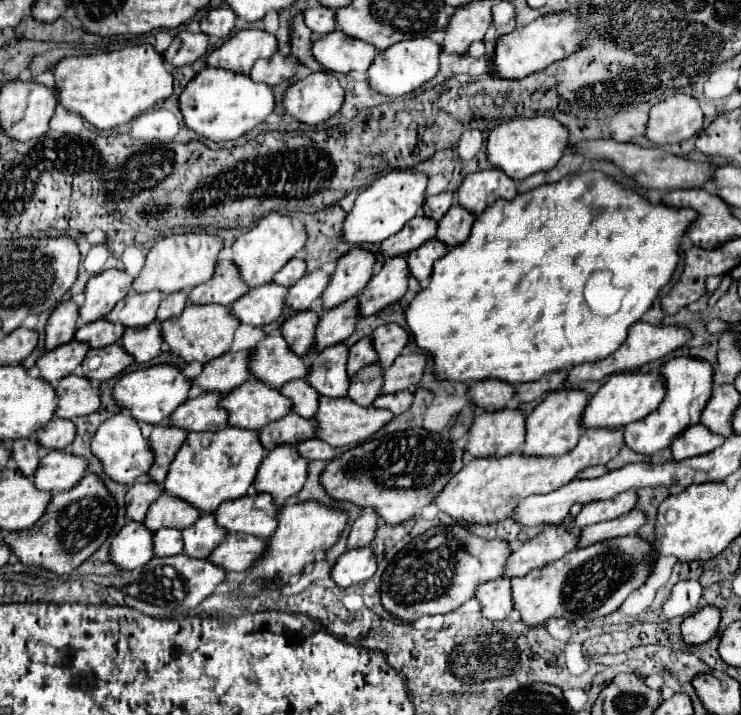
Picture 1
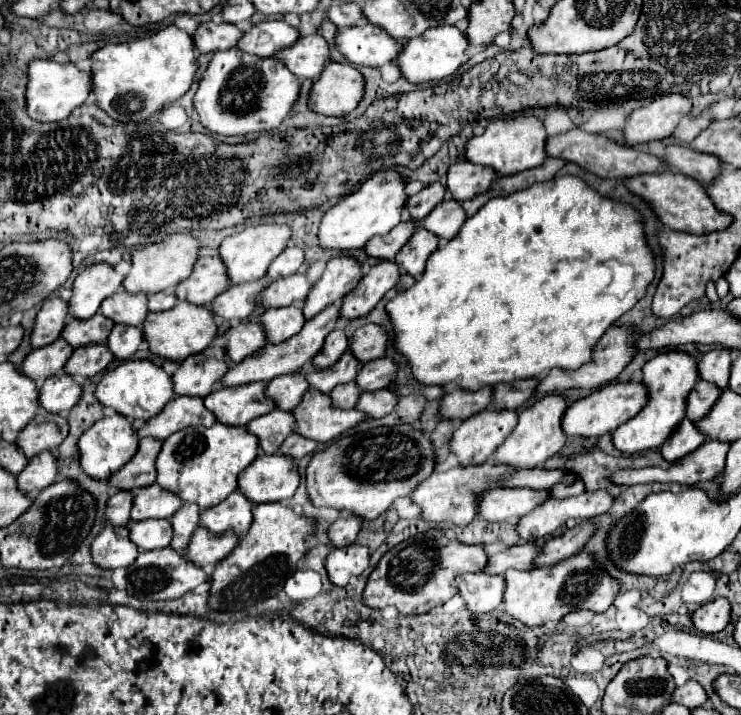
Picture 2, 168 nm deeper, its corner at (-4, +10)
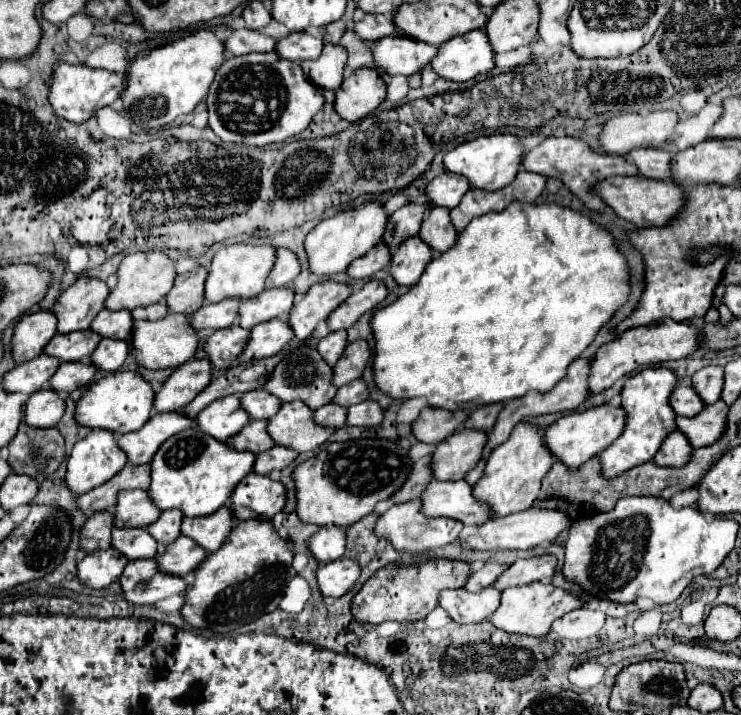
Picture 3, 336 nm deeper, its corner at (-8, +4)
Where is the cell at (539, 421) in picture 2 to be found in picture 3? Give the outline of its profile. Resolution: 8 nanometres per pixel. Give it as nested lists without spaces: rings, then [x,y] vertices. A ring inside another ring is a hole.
[[[518,423],[510,439],[498,445],[490,453],[482,483],[474,485],[474,495],[482,501],[490,501],[490,507],[496,517],[504,517],[504,515],[528,509],[536,501],[540,491],[540,481],[550,471],[554,461],[556,457],[544,443],[544,433],[540,431],[540,427],[534,423]]]

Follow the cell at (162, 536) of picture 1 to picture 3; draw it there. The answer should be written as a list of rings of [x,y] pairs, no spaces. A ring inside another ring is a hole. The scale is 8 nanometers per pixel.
[[[114,529],[112,547],[128,559],[146,559],[158,553],[158,541],[146,529]]]

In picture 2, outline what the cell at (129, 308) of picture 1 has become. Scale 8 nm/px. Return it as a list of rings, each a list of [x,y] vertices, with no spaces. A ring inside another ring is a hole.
[[[120,291],[120,293],[114,293],[108,299],[104,299],[100,305],[100,311],[104,317],[108,317],[116,323],[140,327],[148,313],[146,301],[148,301],[148,297],[144,293],[130,295],[126,291]]]

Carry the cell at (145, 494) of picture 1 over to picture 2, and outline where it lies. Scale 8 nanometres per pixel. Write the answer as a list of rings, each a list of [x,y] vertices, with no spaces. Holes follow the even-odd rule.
[[[116,491],[106,503],[106,521],[114,527],[124,527],[130,521],[132,495],[126,491]]]

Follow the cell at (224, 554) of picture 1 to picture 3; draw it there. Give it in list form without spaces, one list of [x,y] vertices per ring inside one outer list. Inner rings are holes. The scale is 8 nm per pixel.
[[[180,537],[174,541],[174,545],[166,547],[166,553],[162,557],[158,555],[158,565],[162,565],[162,571],[166,569],[172,575],[182,575],[186,581],[192,581],[194,569],[198,569],[206,557],[206,549],[198,547],[194,539]]]

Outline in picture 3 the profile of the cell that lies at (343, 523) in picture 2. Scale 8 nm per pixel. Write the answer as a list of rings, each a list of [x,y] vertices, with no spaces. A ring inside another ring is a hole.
[[[322,527],[316,535],[312,535],[308,549],[320,563],[342,559],[346,551],[346,531],[340,527]]]

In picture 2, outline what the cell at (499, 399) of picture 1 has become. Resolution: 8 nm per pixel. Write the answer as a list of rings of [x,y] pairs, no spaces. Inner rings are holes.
[[[448,385],[444,387],[444,397],[438,407],[440,419],[452,419],[452,421],[464,421],[466,417],[488,409],[492,397],[492,387],[480,389],[476,393],[462,391],[458,385]]]

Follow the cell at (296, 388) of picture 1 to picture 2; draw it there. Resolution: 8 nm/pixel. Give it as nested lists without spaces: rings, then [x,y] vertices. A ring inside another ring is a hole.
[[[298,373],[294,375],[280,375],[276,379],[272,379],[270,383],[266,383],[266,397],[270,397],[276,405],[276,409],[282,411],[292,411],[298,401],[302,399],[302,395],[306,393],[308,383],[302,381],[302,377]]]

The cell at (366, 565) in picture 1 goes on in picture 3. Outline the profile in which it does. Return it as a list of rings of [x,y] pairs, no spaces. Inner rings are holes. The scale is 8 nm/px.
[[[338,559],[326,565],[320,565],[316,571],[318,587],[324,597],[342,597],[346,595],[360,577],[360,567],[356,559]]]

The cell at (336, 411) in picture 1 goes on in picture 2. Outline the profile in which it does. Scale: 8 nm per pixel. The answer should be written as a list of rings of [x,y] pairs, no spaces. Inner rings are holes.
[[[308,389],[302,401],[292,411],[294,433],[312,439],[316,443],[330,443],[340,437],[346,429],[364,421],[364,415],[356,409],[334,409],[330,407],[330,397],[316,389]]]

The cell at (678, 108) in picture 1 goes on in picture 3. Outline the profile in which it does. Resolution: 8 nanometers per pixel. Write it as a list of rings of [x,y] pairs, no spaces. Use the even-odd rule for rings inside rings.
[[[652,111],[646,117],[624,113],[606,121],[600,145],[604,151],[618,155],[628,155],[638,147],[658,147],[668,141],[676,123],[676,111]]]

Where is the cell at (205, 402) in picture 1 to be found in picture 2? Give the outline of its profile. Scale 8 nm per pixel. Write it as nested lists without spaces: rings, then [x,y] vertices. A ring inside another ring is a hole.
[[[174,397],[166,405],[166,409],[162,413],[158,413],[158,417],[152,417],[136,431],[136,437],[138,439],[154,437],[154,439],[164,441],[166,437],[170,437],[170,433],[176,433],[184,427],[190,427],[190,425],[210,427],[214,423],[216,423],[216,417],[204,407],[202,399]]]

